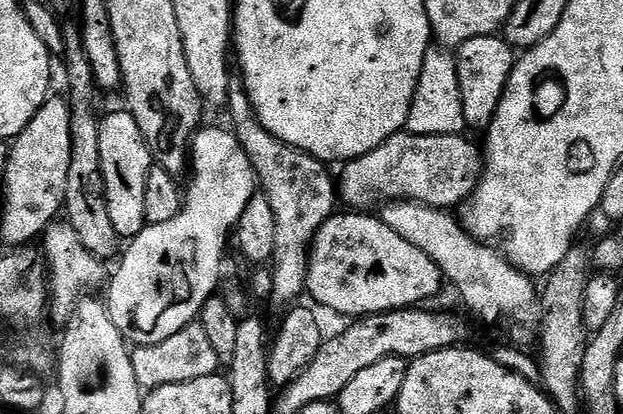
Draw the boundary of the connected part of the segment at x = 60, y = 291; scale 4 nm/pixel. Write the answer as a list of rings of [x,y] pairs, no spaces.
[[[56,222],[43,233],[41,252],[45,257],[46,271],[49,273],[50,315],[55,315],[60,322],[66,322],[75,313],[80,300],[98,293],[95,291],[108,283],[108,265],[93,254],[89,254],[89,250],[85,250],[81,238],[77,236],[77,230],[73,230],[73,226],[66,222]]]

